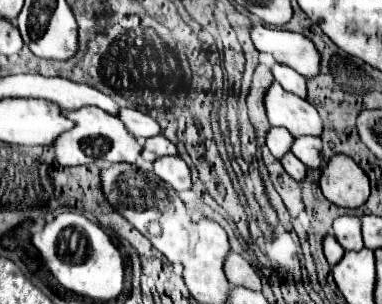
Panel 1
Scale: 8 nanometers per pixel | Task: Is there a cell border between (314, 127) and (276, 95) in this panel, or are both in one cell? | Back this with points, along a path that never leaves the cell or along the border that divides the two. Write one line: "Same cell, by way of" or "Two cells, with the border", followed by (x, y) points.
Same cell, by way of (291, 118)

